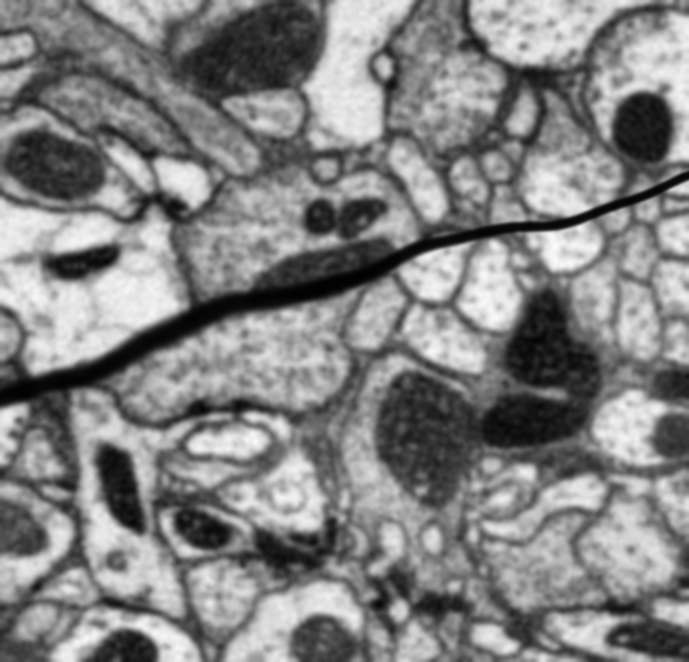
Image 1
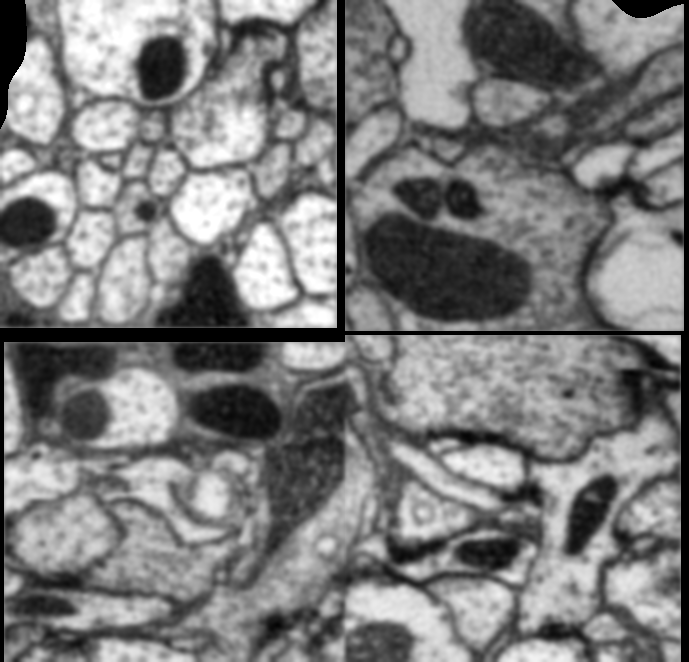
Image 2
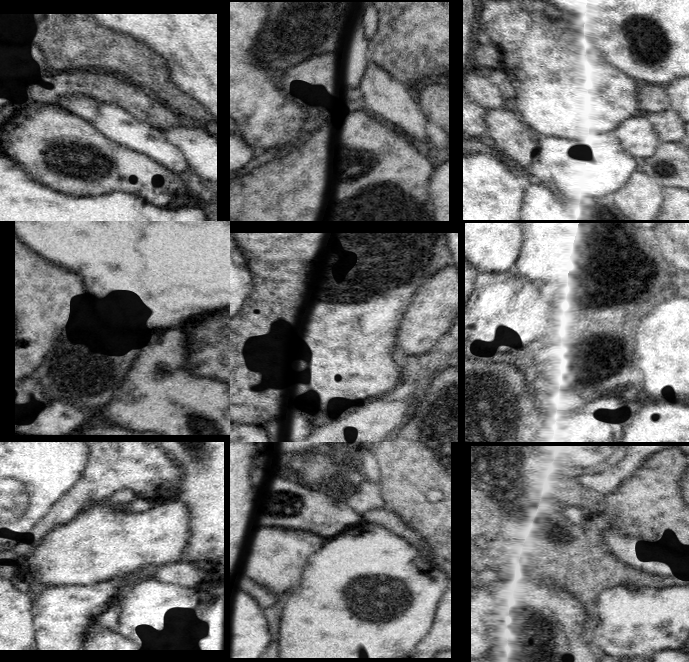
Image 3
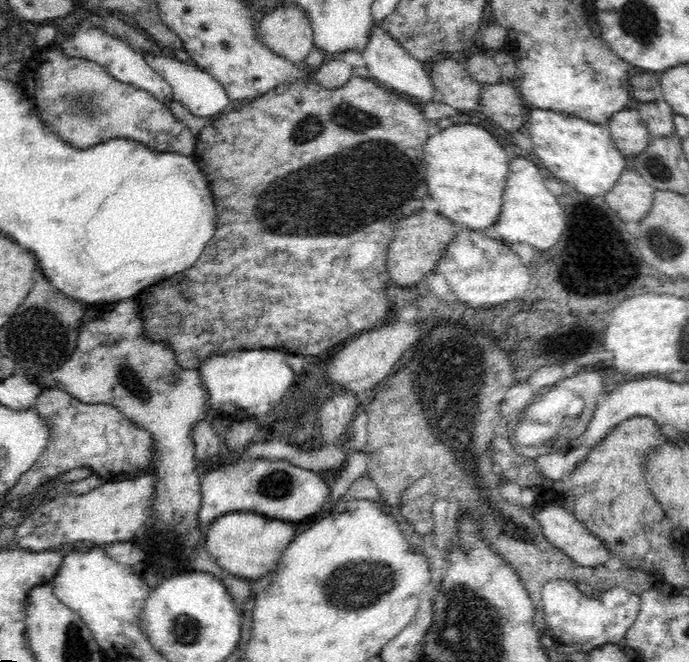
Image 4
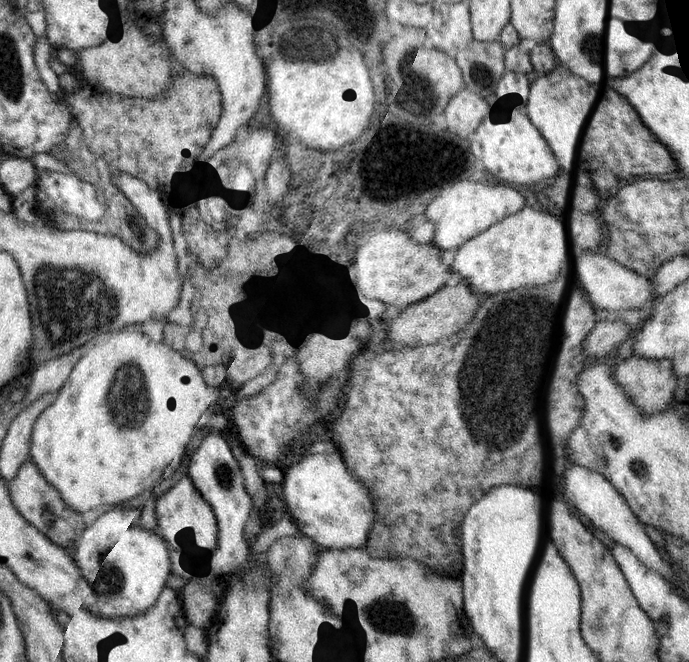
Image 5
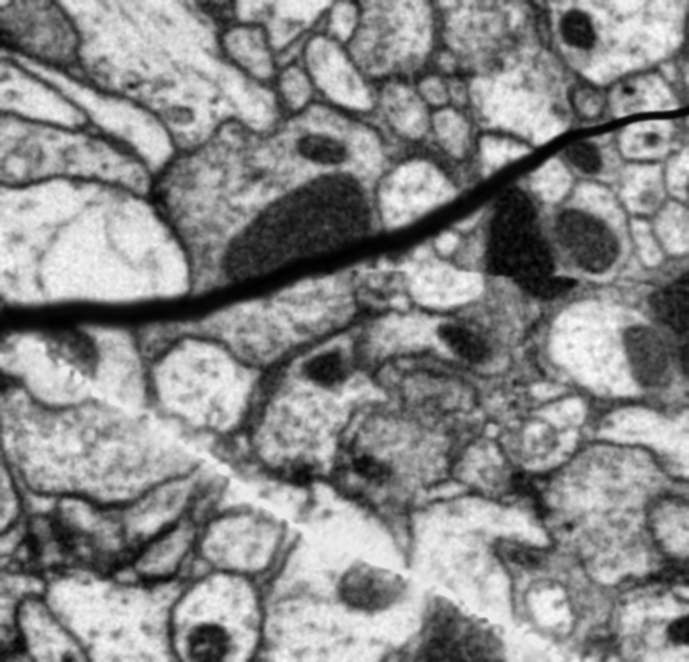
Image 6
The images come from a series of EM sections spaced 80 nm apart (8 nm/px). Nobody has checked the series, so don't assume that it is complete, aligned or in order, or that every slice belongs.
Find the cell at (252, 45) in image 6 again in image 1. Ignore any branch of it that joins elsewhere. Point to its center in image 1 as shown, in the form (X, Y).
(279, 114)

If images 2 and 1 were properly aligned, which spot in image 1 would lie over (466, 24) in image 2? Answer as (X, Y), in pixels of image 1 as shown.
(319, 33)

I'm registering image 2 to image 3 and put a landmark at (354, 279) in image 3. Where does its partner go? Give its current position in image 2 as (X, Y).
(431, 292)

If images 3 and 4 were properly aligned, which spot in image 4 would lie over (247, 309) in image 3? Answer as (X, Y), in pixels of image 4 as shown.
(200, 254)

